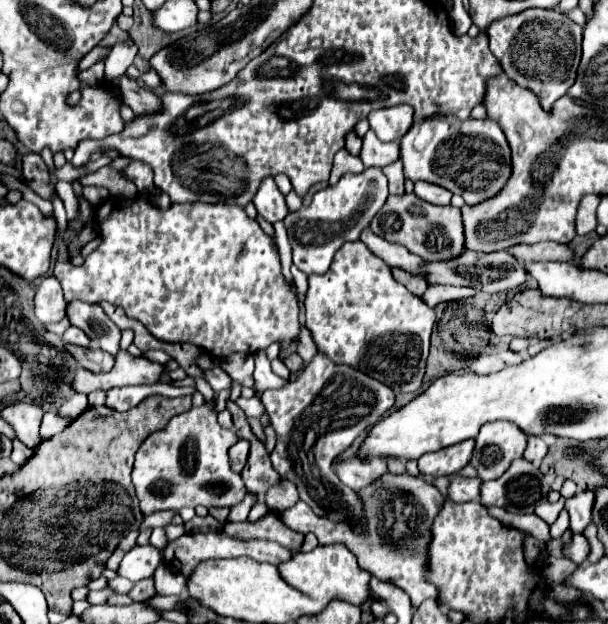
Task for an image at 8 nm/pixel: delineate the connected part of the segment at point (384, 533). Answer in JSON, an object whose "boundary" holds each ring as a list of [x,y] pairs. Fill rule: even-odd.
{"boundary":[[[384,473],[376,483],[372,483],[372,487],[364,487],[364,491],[356,491],[356,495],[360,495],[364,503],[362,525],[368,527],[368,533],[364,531],[364,535],[356,535],[356,531],[352,531],[352,527],[356,527],[358,521],[332,523],[330,519],[312,513],[312,509],[302,501],[282,511],[278,517],[284,521],[284,525],[298,533],[314,533],[320,545],[346,545],[356,555],[358,565],[364,571],[368,571],[372,577],[380,581],[392,583],[406,591],[412,601],[412,607],[418,607],[426,599],[438,599],[436,585],[428,581],[426,561],[428,541],[432,541],[432,519],[436,519],[446,497],[424,477],[414,477],[408,473]]]}

